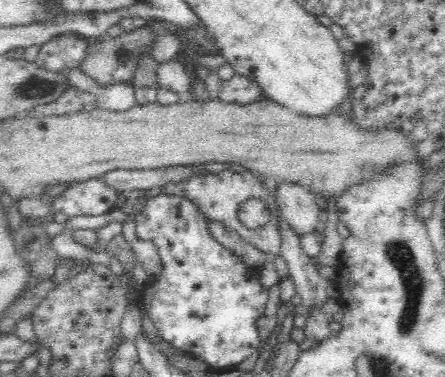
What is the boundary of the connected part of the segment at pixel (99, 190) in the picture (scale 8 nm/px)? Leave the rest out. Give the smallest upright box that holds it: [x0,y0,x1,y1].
[52,178,119,218]

